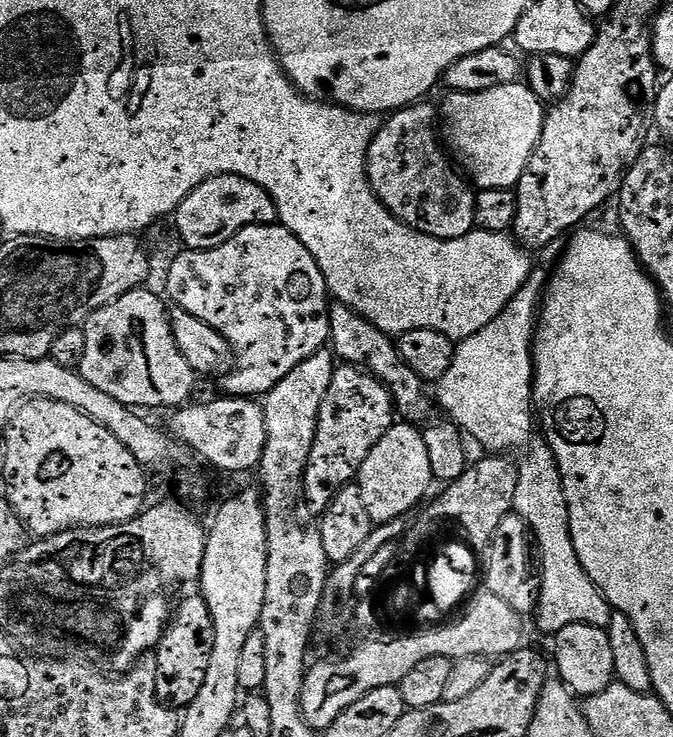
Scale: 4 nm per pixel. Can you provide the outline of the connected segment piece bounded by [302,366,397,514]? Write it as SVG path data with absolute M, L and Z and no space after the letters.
M337 367L318 414L318 430L302 481L302 500L310 511L322 514L337 494L359 477L362 462L392 428L396 415L390 390L381 380L362 368Z

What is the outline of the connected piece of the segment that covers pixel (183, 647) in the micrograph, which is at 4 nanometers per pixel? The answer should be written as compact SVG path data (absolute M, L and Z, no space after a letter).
M193 594L188 596L180 605L175 605L174 615L164 629L164 636L154 649L156 657L156 693L167 708L173 710L187 709L188 705L198 698L198 690L202 690L202 682L206 682L206 669L210 666L210 654L214 651L214 618L210 616L210 606L203 596Z

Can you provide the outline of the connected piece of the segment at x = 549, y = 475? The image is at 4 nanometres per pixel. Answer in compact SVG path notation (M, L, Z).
M533 267L532 273L510 302L478 334L459 341L456 344L454 362L450 370L438 381L440 388L436 396L444 407L449 421L460 429L465 437L477 440L488 454L509 454L508 452L524 452L518 463L518 486L514 490L514 512L528 523L528 529L536 540L540 558L540 594L537 609L534 613L539 628L549 636L555 636L566 626L588 624L607 629L612 620L613 609L607 599L597 590L594 582L586 574L582 562L578 562L578 550L574 550L574 538L570 534L570 514L566 506L566 494L562 486L562 478L558 470L558 462L550 450L550 446L540 438L532 440L532 420L534 424L534 405L532 403L532 342L536 331L538 309L550 279L549 269Z

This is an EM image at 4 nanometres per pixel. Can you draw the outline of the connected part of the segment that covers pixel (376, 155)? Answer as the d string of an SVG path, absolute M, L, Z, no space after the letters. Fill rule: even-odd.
M429 102L412 104L409 108L402 108L393 112L381 123L374 142L370 142L368 151L368 181L372 192L406 226L418 230L433 240L453 240L462 238L467 232L473 231L474 202L476 192L473 185L463 175L452 169L453 161L449 153L442 147L441 137L438 135L438 108Z

